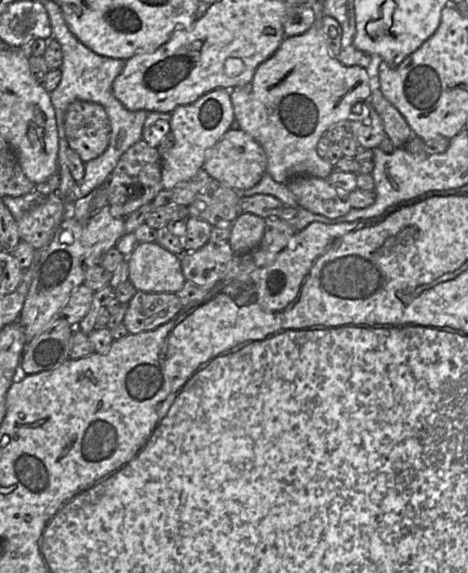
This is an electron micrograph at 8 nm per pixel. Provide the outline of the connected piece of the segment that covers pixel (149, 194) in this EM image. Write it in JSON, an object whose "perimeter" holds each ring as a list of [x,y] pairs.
{"perimeter":[[[143,139],[132,145],[120,158],[110,178],[106,182],[108,206],[116,218],[126,218],[143,205],[153,201],[162,185],[162,159],[158,148],[151,147]]]}

